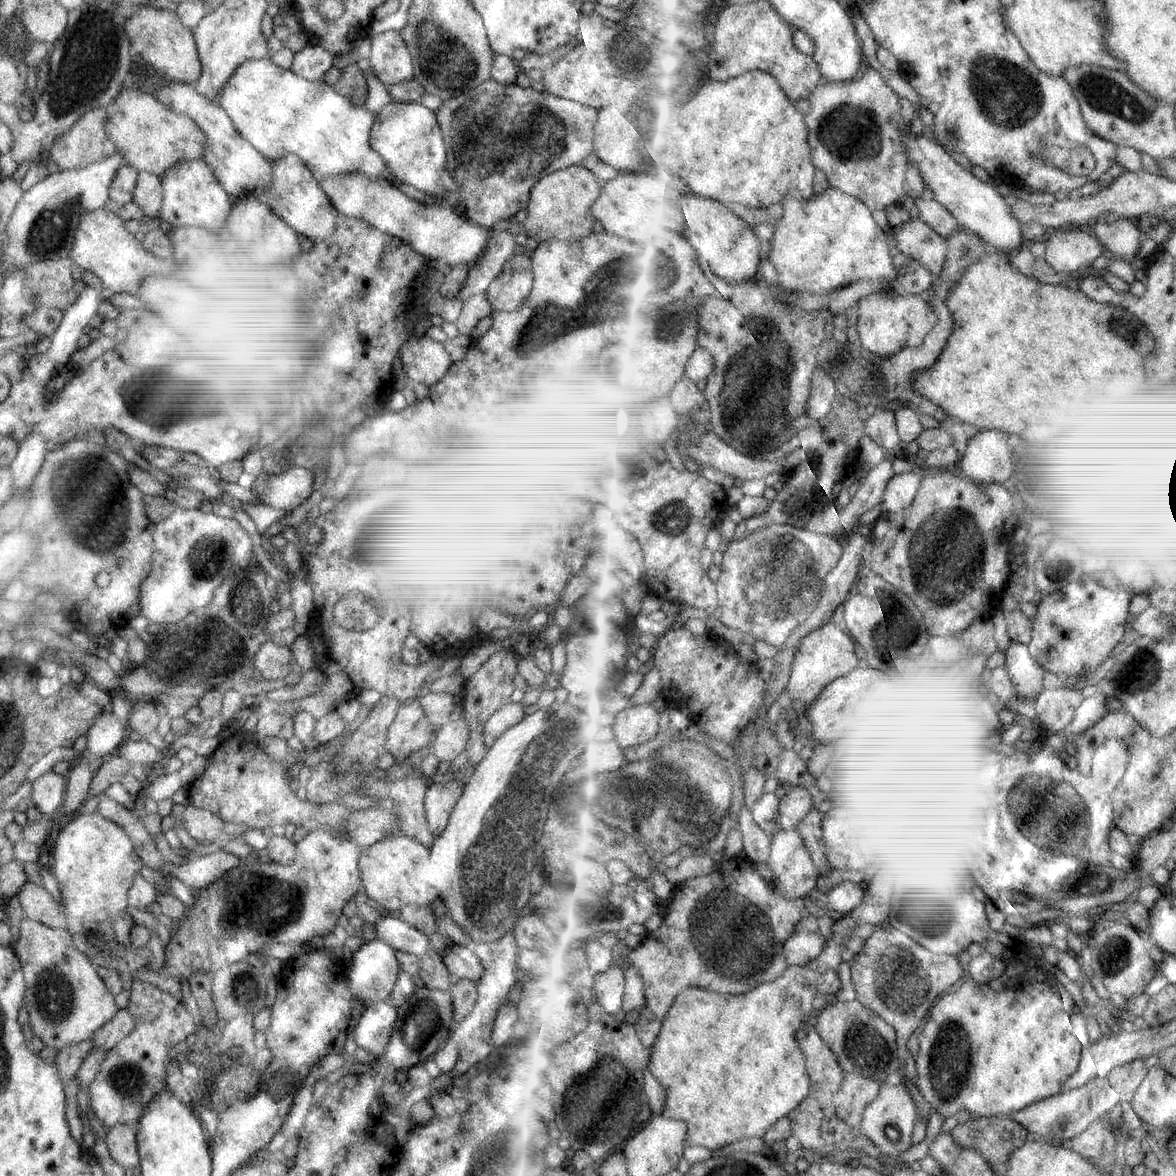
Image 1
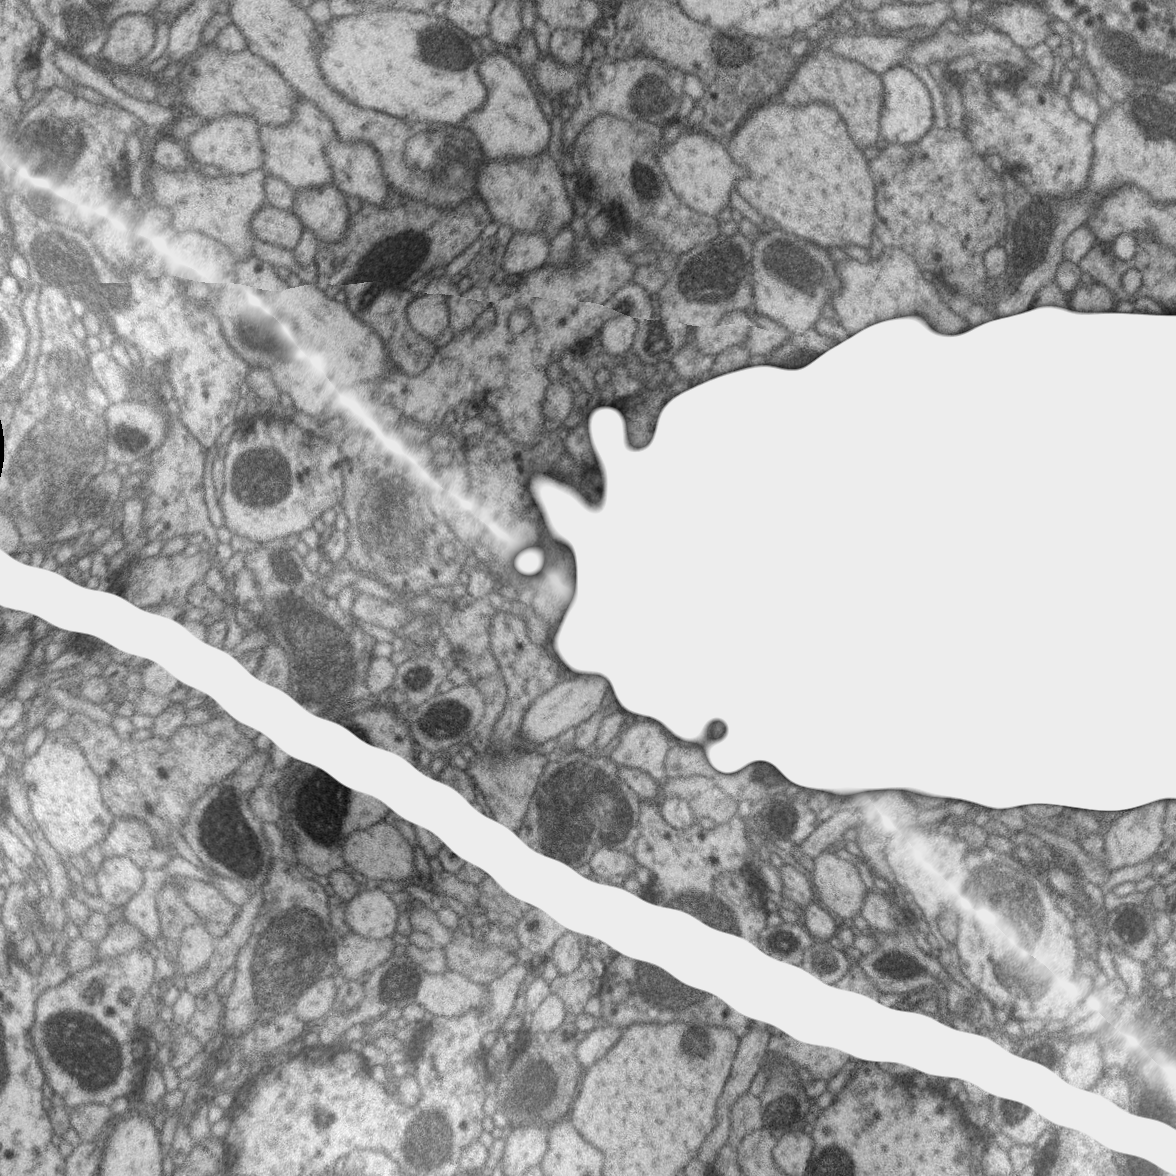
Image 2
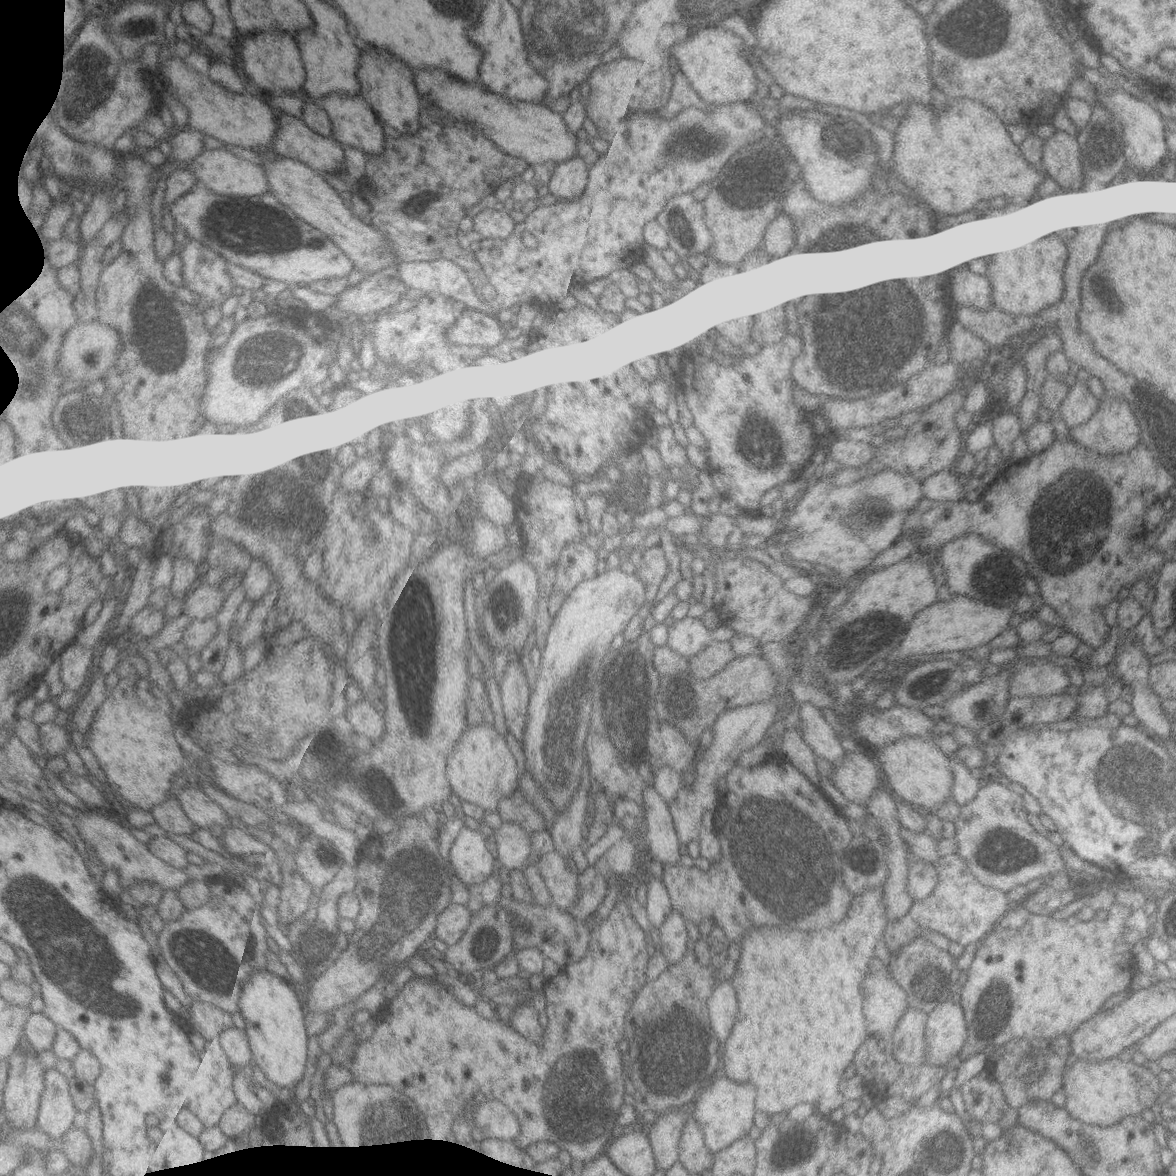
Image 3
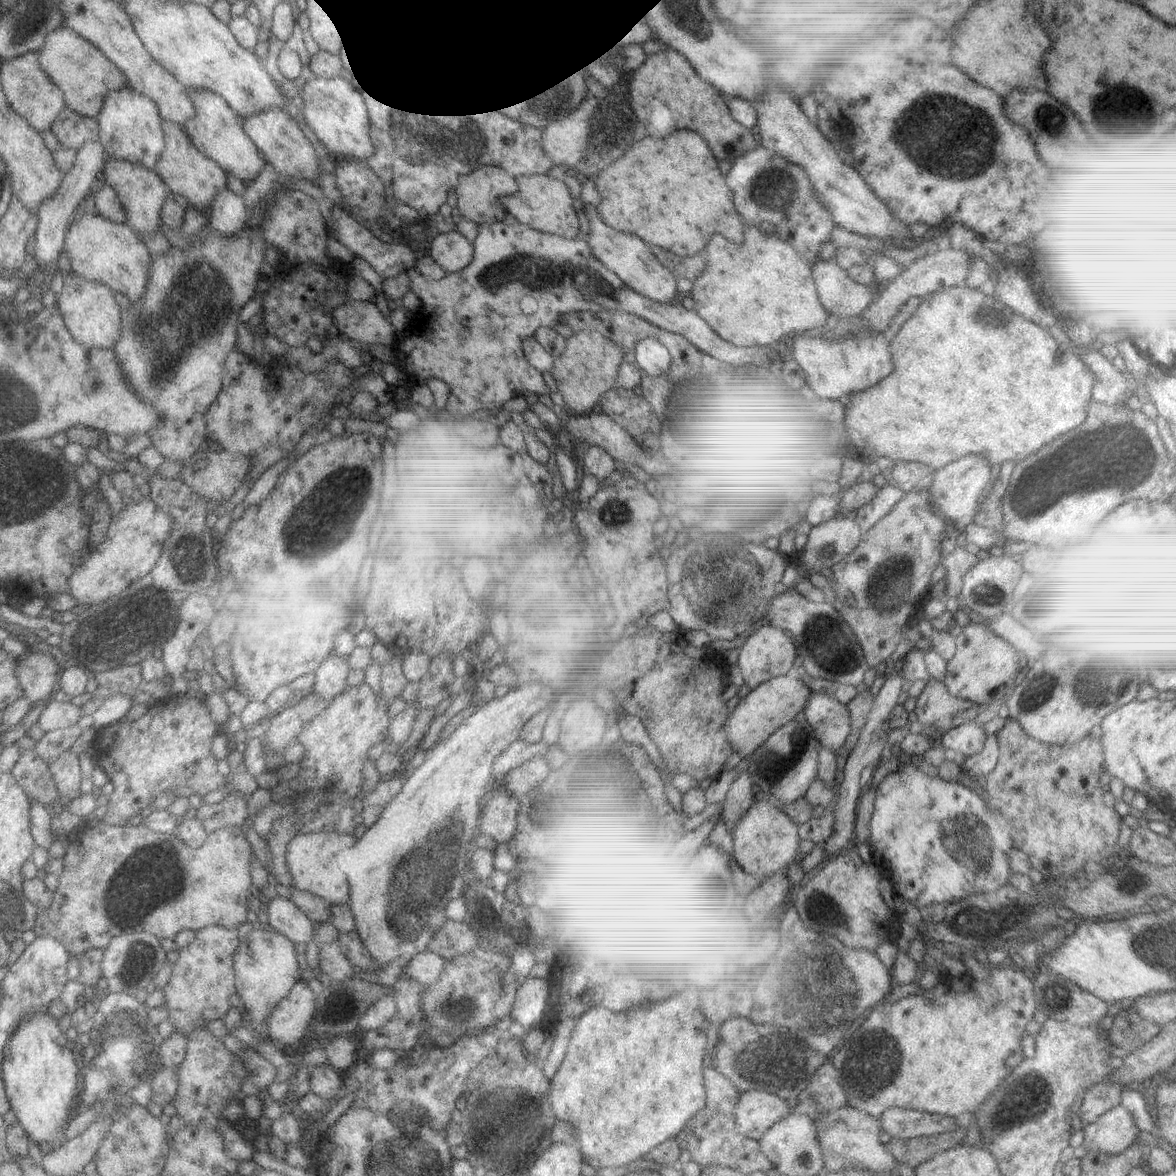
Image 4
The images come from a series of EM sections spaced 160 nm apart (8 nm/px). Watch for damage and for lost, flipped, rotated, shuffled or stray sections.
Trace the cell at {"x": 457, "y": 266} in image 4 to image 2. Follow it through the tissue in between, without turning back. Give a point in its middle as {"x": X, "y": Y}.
{"x": 524, "y": 253}

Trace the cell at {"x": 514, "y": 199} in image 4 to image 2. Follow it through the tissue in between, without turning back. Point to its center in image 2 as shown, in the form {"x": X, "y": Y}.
{"x": 700, "y": 169}

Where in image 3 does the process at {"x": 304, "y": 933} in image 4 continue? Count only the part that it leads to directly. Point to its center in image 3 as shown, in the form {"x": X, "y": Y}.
{"x": 514, "y": 846}

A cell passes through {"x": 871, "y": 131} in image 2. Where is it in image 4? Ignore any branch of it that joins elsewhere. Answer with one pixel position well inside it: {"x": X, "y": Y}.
{"x": 667, "y": 95}

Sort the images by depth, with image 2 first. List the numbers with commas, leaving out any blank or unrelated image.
2, 3, 1, 4

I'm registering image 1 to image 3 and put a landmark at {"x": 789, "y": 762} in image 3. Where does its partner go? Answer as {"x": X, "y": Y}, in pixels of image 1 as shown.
{"x": 751, "y": 851}

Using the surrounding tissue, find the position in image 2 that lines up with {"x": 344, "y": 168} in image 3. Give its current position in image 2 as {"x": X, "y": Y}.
{"x": 291, "y": 237}

